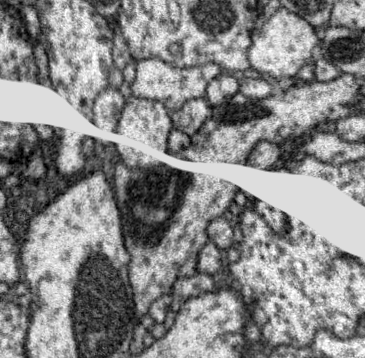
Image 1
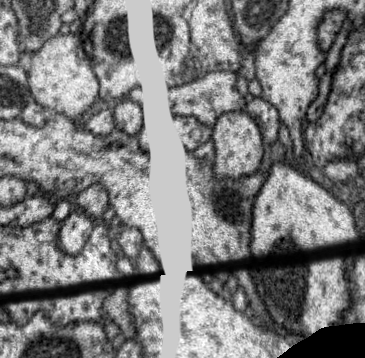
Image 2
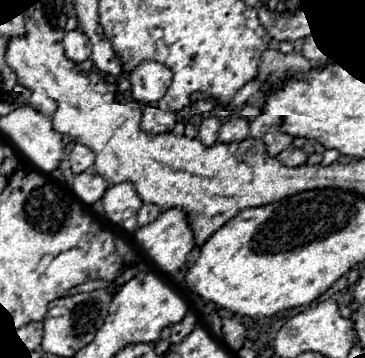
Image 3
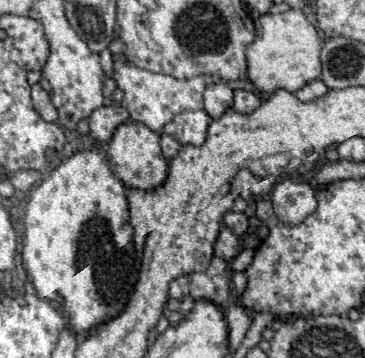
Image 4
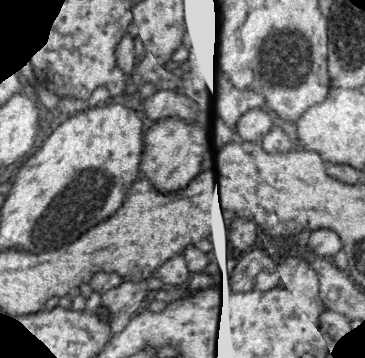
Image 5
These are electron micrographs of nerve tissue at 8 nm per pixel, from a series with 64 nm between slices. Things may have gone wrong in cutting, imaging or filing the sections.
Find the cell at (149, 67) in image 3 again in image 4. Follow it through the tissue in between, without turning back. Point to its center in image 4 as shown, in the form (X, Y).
(293, 201)

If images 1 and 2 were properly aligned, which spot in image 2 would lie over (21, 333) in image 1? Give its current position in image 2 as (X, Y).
(360, 294)

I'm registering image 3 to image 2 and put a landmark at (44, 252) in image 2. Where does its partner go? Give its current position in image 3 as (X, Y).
(147, 50)

